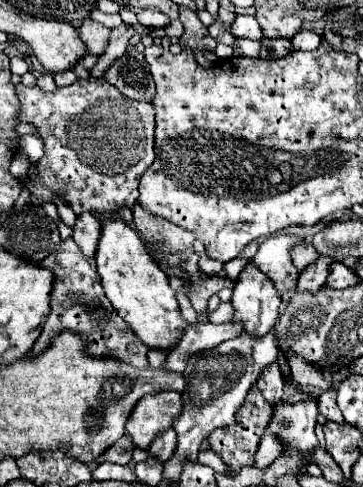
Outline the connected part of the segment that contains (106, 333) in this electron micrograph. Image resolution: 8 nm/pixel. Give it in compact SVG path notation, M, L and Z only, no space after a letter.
M69 238L69 240L63 240L59 244L59 250L55 250L55 254L49 254L41 262L41 266L47 266L49 270L53 270L55 284L53 284L53 292L51 292L51 314L31 352L37 354L37 352L45 350L49 340L55 334L59 334L61 330L75 330L87 338L89 354L113 356L113 358L119 358L137 368L147 366L149 348L139 342L137 334L131 334L127 322L123 322L123 318L119 318L117 310L111 306L109 298L103 292L99 272L95 266L95 258L83 256L79 246L75 246L75 242Z

